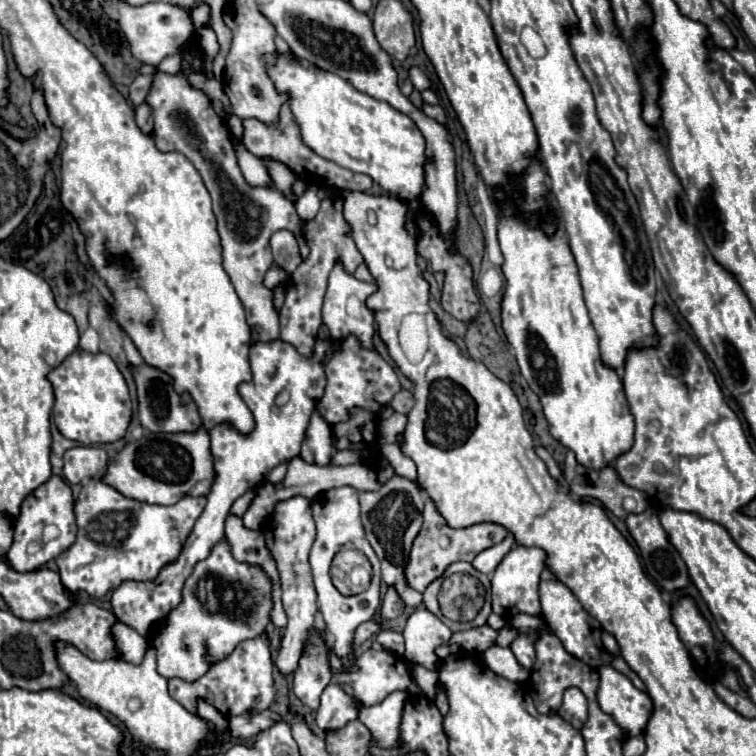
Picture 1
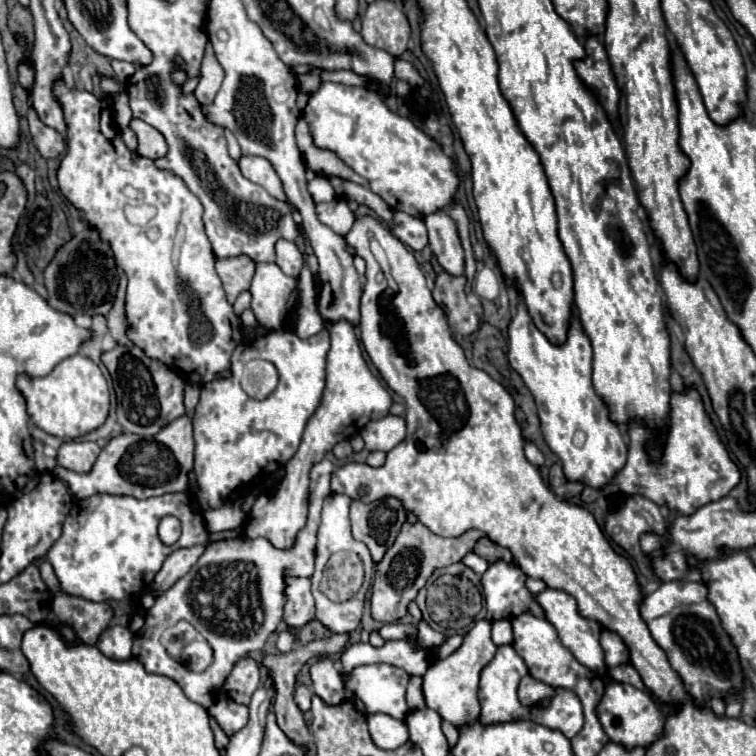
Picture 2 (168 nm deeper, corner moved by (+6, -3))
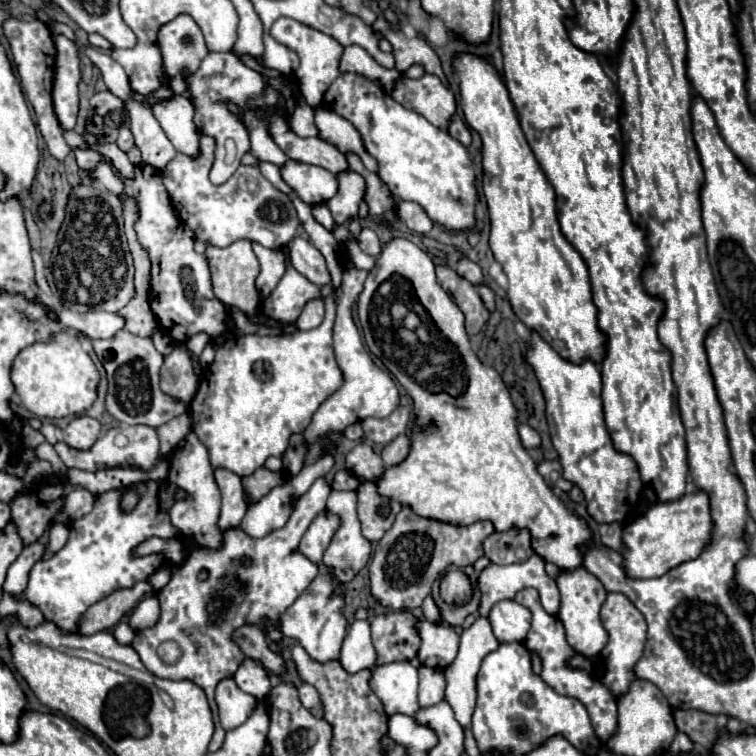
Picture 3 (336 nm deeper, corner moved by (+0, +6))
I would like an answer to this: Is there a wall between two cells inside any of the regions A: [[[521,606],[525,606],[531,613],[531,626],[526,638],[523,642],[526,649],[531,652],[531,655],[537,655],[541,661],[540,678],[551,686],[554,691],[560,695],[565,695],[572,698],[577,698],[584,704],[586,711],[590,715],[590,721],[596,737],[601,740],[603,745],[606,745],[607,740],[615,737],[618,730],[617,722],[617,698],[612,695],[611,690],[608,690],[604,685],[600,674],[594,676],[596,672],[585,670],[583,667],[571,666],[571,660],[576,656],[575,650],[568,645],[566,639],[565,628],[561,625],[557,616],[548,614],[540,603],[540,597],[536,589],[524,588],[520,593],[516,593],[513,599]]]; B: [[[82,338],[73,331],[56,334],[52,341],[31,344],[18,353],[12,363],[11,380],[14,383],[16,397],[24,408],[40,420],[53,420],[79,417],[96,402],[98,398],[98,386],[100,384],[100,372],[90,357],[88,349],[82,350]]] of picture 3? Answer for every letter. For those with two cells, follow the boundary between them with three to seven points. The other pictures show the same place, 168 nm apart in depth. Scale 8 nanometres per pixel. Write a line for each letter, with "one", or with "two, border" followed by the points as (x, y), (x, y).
A: one
B: one

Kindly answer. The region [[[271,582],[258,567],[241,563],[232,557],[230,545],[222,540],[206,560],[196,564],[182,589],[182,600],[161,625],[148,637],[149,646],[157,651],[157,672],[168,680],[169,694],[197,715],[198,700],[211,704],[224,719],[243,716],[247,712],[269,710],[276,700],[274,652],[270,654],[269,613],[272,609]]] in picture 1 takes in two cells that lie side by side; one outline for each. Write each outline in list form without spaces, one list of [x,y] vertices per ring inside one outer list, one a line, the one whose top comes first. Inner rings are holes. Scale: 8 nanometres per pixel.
[[[222,540],[206,560],[196,564],[182,589],[182,600],[161,625],[148,637],[149,646],[157,651],[157,672],[167,680],[198,680],[208,667],[223,660],[239,642],[267,632],[272,609],[271,582],[258,567],[241,563],[232,557],[230,545]]]
[[[267,632],[239,642],[234,651],[223,660],[217,660],[208,667],[203,676],[193,682],[187,682],[182,678],[168,680],[169,694],[187,708],[192,714],[197,715],[198,700],[204,700],[211,704],[224,719],[243,716],[247,712],[261,713],[269,710],[276,700],[276,688],[274,679],[274,652],[270,654],[270,634]]]

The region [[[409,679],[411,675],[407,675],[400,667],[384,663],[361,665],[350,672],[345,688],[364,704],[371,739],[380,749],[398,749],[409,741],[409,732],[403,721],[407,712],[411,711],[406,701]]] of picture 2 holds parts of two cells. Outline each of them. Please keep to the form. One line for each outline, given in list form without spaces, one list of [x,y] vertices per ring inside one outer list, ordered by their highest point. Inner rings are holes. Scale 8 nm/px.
[[[384,663],[361,665],[350,672],[345,688],[362,701],[366,709],[365,714],[384,713],[394,717],[394,719],[404,720],[407,712],[411,711],[406,701],[409,679],[411,679],[411,675],[407,675],[406,671],[400,667],[394,667],[394,665]]]
[[[384,713],[367,714],[367,727],[369,727],[372,741],[380,749],[398,749],[409,741],[406,723],[401,719],[394,719],[390,715]]]

